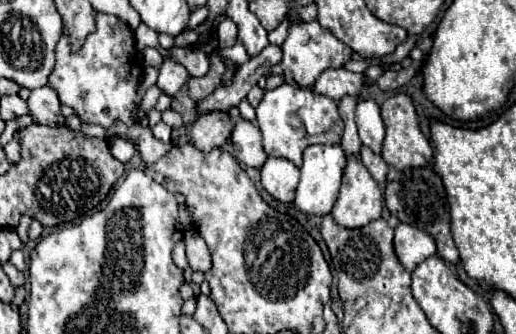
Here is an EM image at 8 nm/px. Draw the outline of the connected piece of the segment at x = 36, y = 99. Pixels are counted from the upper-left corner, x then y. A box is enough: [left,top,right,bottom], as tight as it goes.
[27,86,65,126]

